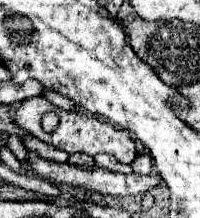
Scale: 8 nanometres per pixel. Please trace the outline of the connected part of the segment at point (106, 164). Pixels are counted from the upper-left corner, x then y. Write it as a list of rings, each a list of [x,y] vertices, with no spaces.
[[[99,154],[95,156],[95,164],[101,166],[101,168],[109,168],[109,170],[115,170],[115,172],[127,172],[127,166],[117,162],[113,156],[107,156],[107,154]]]

